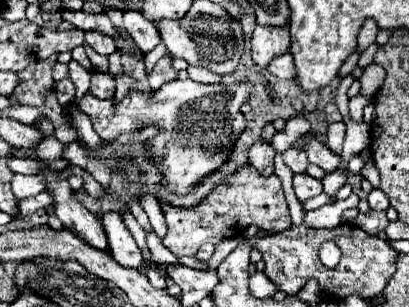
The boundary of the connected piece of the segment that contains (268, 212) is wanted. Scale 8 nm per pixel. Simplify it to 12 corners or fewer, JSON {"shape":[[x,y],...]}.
{"shape":[[239,166],[197,206],[161,202],[177,258],[291,226],[279,178]]}

